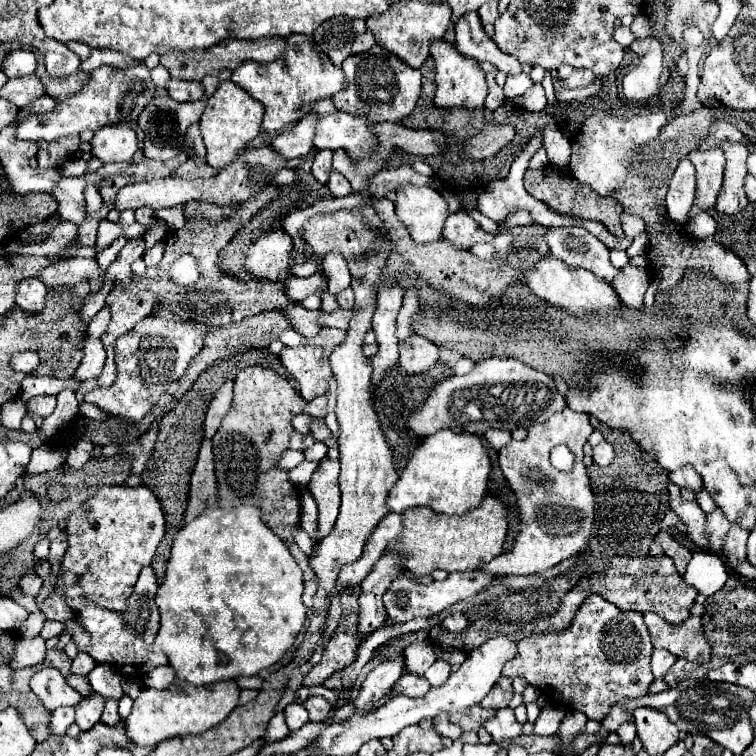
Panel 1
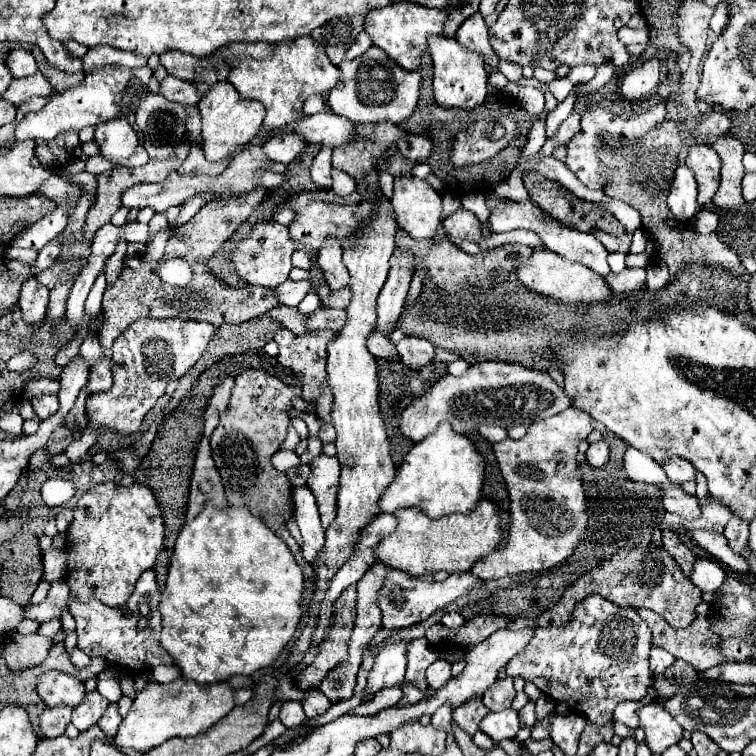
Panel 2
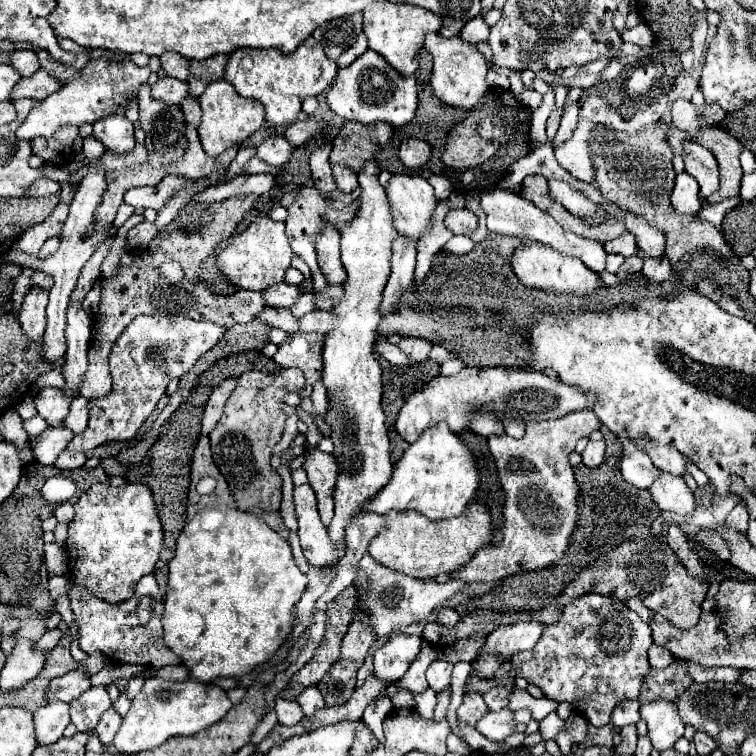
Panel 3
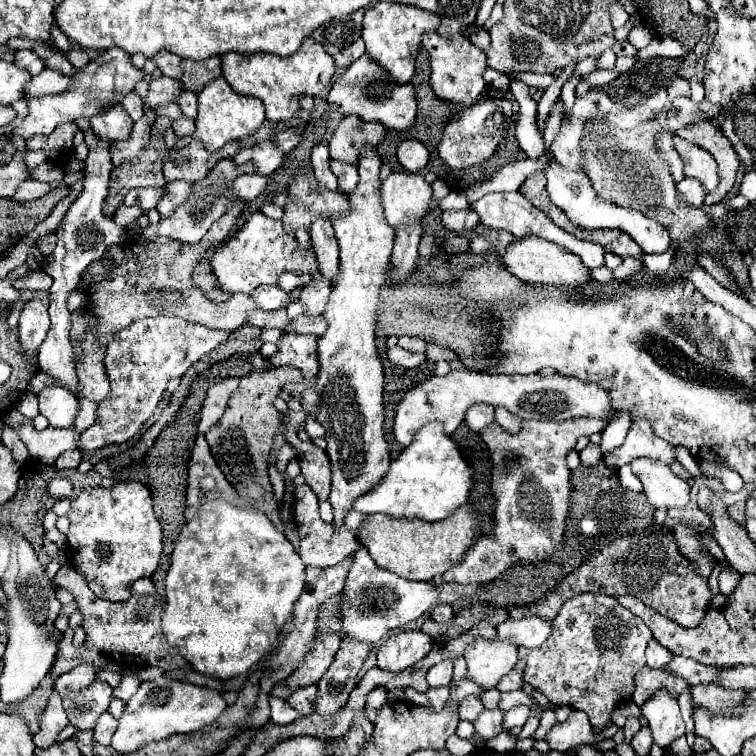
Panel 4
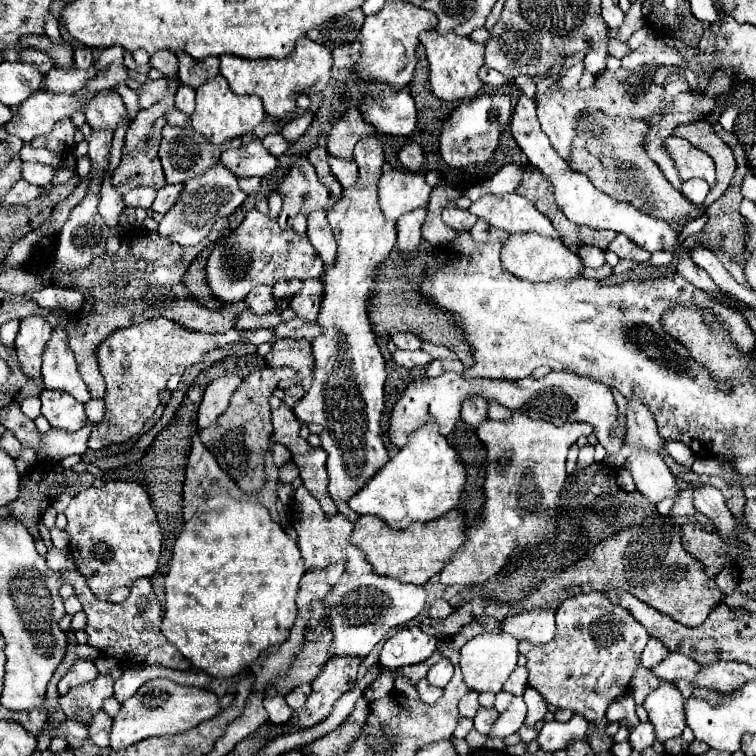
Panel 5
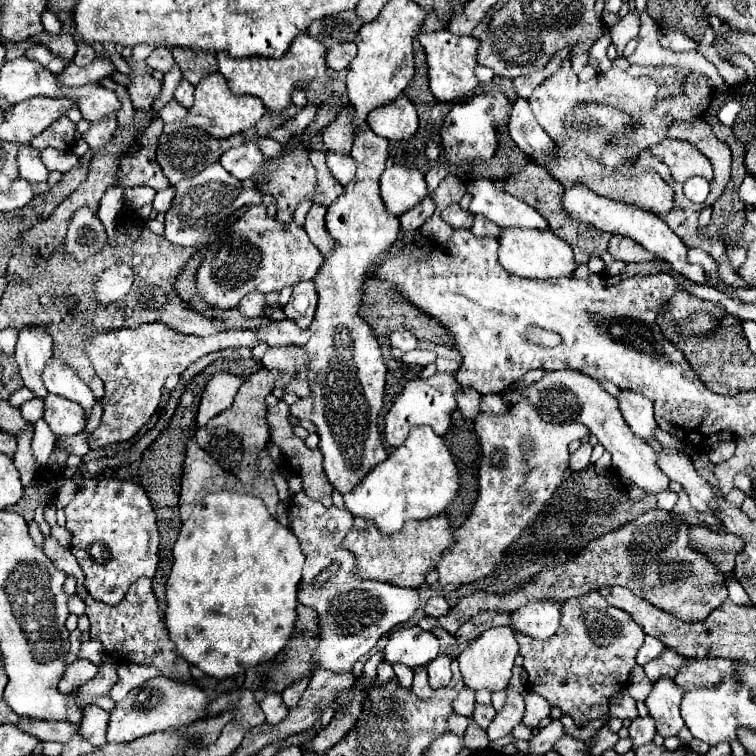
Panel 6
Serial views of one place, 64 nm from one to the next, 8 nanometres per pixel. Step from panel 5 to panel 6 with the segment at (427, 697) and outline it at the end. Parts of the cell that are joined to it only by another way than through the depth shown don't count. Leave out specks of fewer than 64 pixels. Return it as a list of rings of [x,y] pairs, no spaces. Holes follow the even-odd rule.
[[[416,668],[412,670],[414,672],[414,682],[412,682],[412,692],[420,698],[430,698],[434,692],[432,688],[428,686],[428,674],[424,668]]]

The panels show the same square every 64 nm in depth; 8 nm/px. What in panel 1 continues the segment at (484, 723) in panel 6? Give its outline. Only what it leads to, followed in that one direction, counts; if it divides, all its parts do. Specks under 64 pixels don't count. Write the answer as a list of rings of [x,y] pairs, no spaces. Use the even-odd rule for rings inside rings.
[[[512,708],[496,710],[496,714],[492,718],[488,718],[482,726],[486,728],[486,732],[490,732],[490,736],[496,744],[520,736],[520,730],[522,730],[522,724],[516,720]]]

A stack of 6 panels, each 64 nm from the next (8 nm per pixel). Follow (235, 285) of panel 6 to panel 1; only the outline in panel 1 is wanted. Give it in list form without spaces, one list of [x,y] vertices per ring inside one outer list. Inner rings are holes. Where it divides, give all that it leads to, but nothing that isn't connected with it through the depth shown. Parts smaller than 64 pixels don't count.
[[[270,228],[248,244],[244,270],[258,280],[284,282],[290,276],[292,250],[294,244],[290,234],[282,228]]]

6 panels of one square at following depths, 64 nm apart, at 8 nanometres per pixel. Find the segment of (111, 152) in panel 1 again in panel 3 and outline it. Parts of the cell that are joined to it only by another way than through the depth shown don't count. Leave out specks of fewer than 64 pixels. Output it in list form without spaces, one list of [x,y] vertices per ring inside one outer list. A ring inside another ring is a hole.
[[[110,114],[94,122],[94,138],[98,138],[108,150],[128,152],[134,148],[134,124],[124,114]]]

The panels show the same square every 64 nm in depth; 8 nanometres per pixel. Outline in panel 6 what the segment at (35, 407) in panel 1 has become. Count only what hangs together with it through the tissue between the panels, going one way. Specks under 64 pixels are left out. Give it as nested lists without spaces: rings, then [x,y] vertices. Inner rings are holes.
[[[52,394],[46,396],[44,404],[46,404],[44,420],[56,436],[74,436],[74,434],[82,432],[86,420],[84,420],[84,414],[80,412],[78,404],[72,404],[72,402],[68,402],[60,396],[52,396]]]

